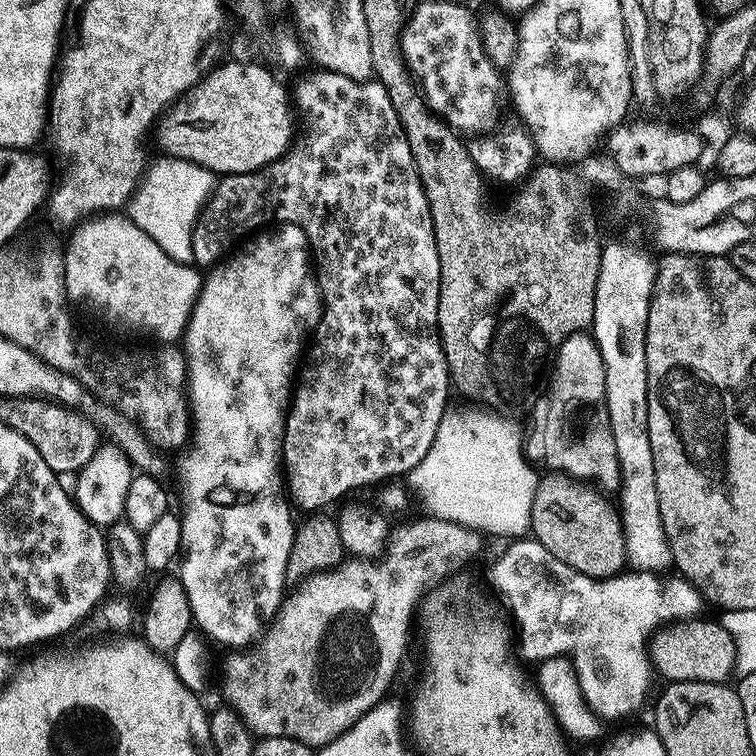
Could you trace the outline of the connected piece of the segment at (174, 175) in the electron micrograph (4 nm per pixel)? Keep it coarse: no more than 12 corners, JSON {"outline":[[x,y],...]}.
{"outline":[[178,156],[149,163],[126,205],[175,260],[192,231],[214,173]]}

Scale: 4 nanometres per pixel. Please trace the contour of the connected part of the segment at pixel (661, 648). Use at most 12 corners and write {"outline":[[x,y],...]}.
{"outline":[[705,618],[674,622],[650,641],[668,682],[723,684],[734,638]]}

